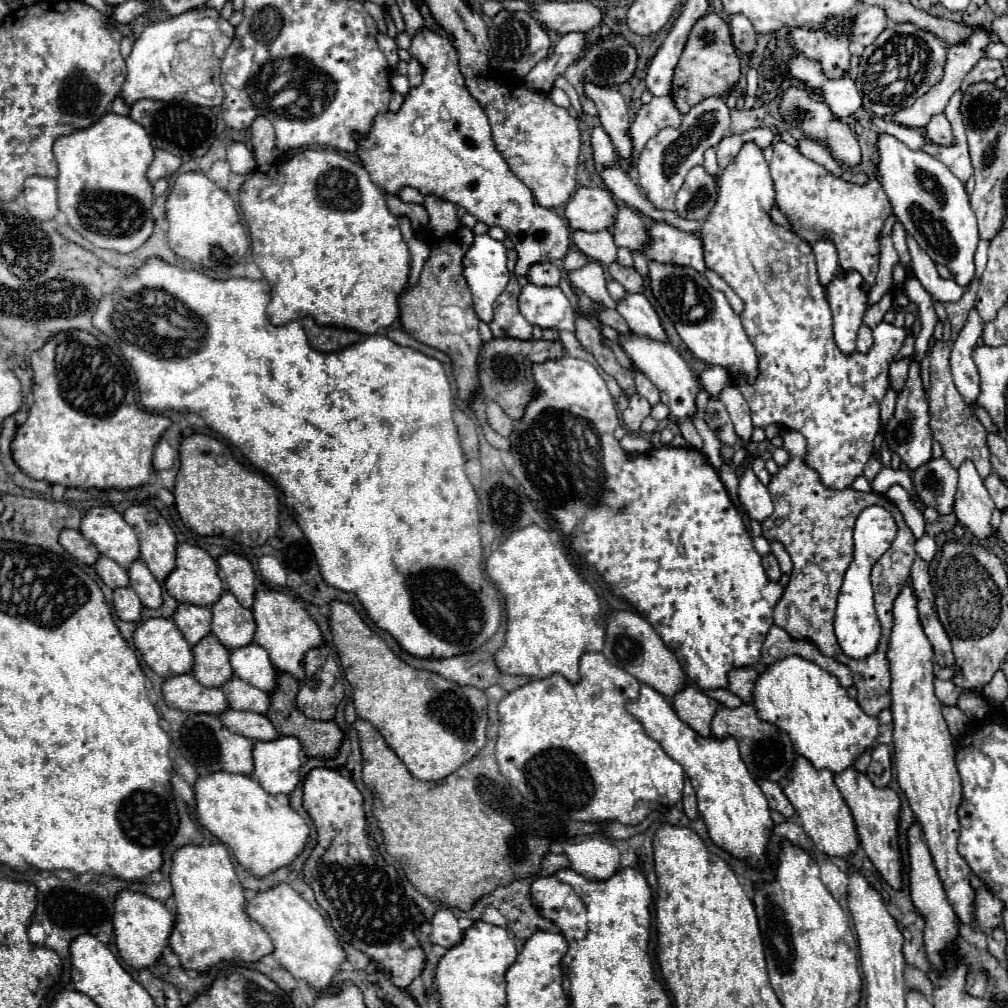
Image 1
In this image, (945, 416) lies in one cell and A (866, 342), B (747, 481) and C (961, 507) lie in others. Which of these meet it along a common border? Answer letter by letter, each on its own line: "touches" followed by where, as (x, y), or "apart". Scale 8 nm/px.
A: apart
B: apart
C: touches (974, 468)

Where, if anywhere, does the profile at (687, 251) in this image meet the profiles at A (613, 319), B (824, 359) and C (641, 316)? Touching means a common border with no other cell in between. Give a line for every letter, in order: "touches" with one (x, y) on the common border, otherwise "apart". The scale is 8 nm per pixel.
A: apart
B: touches (703, 252)
C: apart

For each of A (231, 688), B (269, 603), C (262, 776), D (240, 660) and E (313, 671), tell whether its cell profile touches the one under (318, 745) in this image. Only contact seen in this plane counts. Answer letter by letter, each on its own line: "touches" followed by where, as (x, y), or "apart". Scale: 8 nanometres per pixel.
A: touches (269, 703)
B: touches (290, 674)
C: touches (297, 739)
D: touches (275, 683)
E: touches (303, 712)

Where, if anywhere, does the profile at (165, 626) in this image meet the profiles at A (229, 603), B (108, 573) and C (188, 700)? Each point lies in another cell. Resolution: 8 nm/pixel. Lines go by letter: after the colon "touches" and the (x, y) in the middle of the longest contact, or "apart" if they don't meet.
A: apart
B: apart
C: touches (178, 674)

